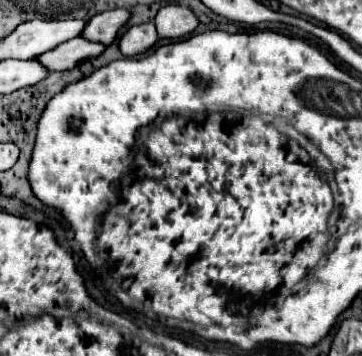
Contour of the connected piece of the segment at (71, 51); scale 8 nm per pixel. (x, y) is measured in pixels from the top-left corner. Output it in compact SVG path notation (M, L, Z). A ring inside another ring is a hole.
M77 37L77 39L61 43L53 51L47 51L39 59L41 63L45 63L45 67L51 67L51 71L67 71L85 59L99 57L103 51L105 51L105 45Z

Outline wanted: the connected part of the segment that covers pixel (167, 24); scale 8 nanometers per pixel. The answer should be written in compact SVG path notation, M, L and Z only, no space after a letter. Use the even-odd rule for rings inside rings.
M167 5L161 7L155 17L155 27L161 39L181 39L193 33L199 25L195 13L181 5Z

